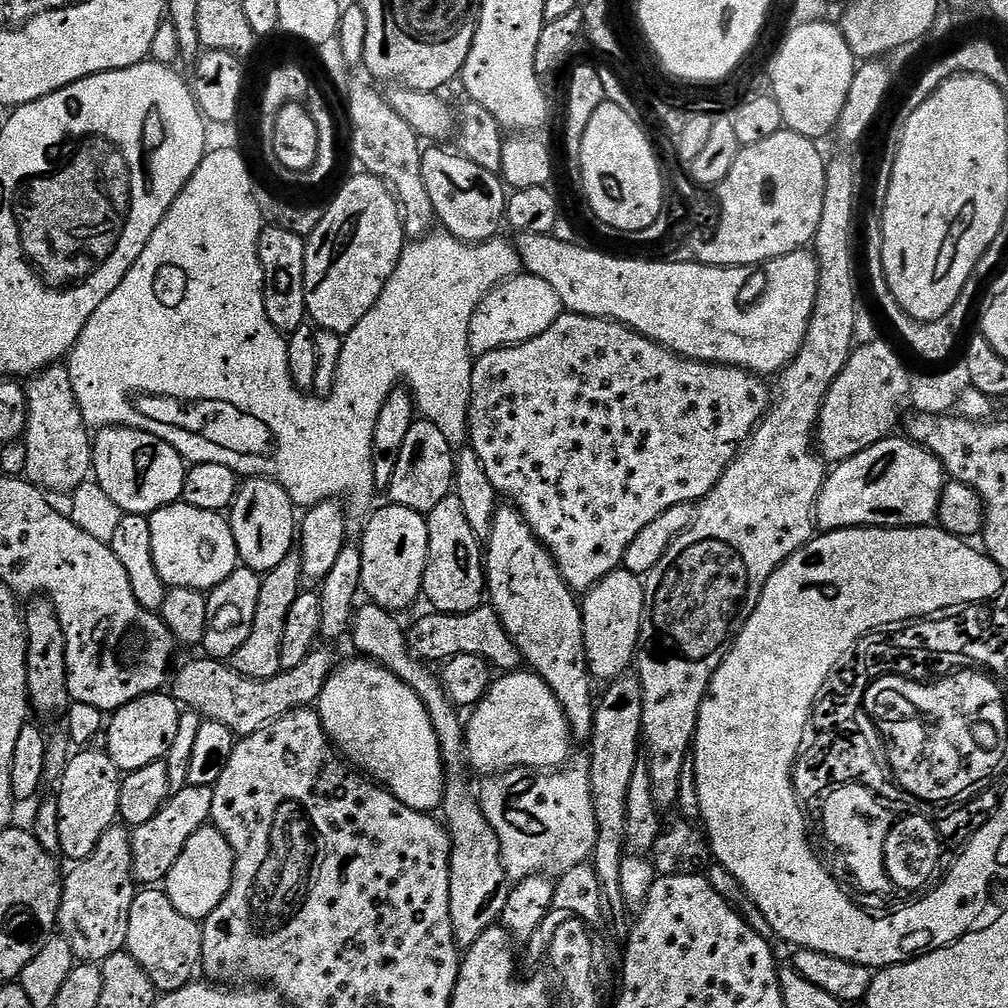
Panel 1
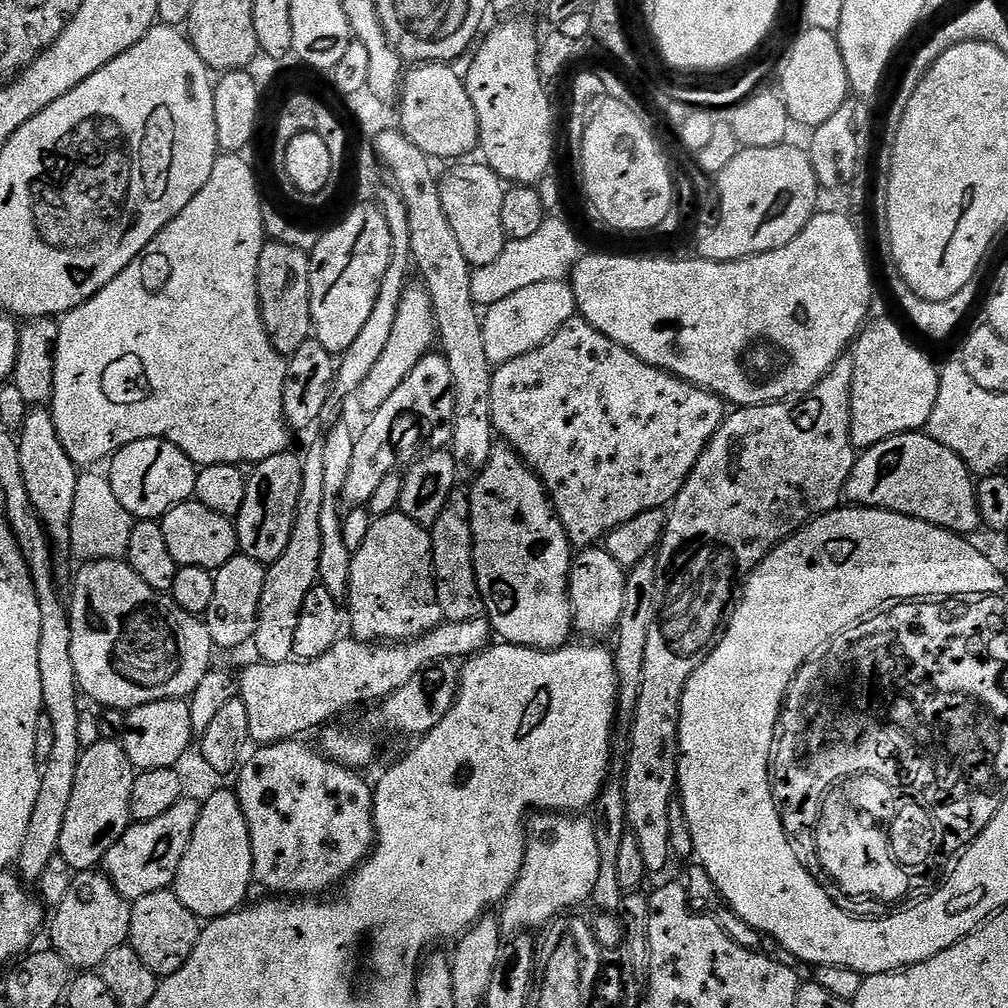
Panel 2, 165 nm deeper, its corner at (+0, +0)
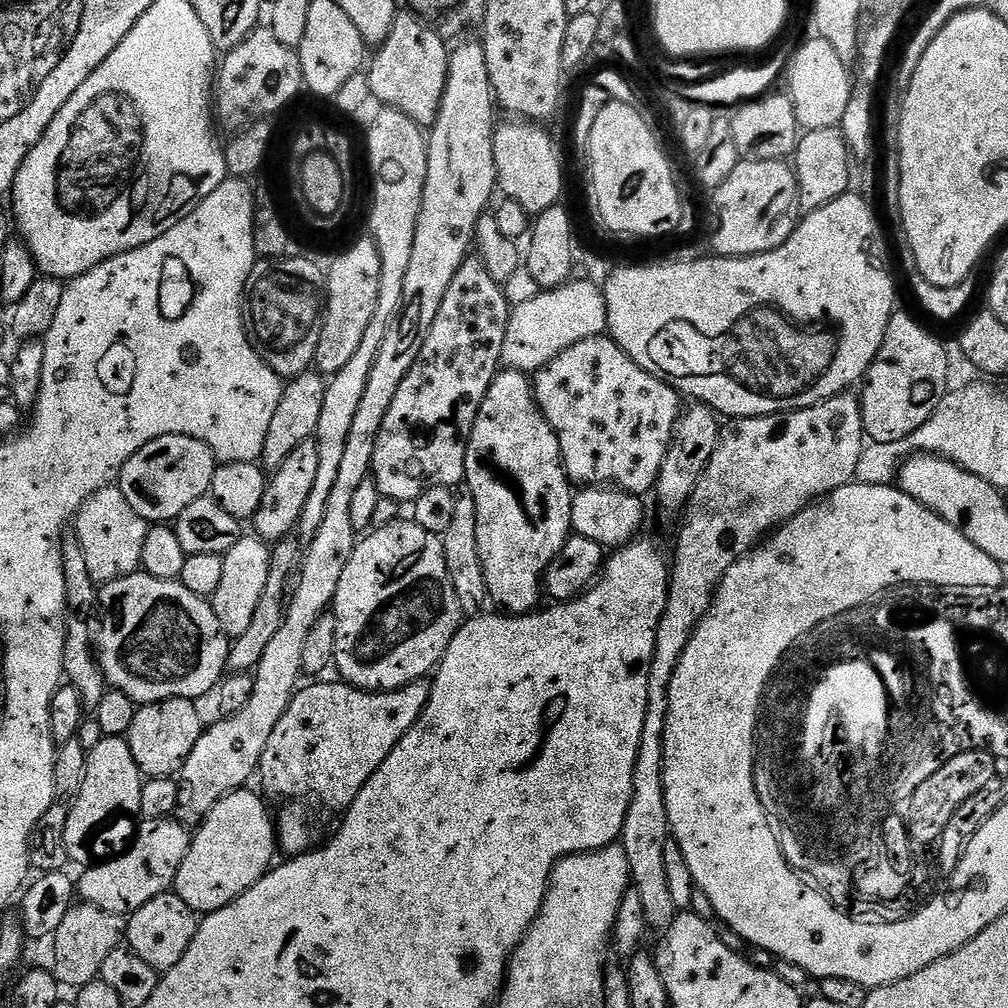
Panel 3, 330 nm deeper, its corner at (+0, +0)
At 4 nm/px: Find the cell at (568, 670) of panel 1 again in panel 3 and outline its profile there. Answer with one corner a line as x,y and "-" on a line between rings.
507,370
497,371
496,376
492,380
492,385
486,390
486,398
482,398
482,406
478,410
478,418
474,418
474,430
470,434
468,439
468,445
466,446
466,466
464,467
464,479
463,483
466,485
466,491
474,498
474,510
476,511
476,529
478,530
478,538
476,539
476,545
478,546
478,558
480,559
480,565
482,566
482,574
486,578
486,590
488,591
489,601
494,605
497,604
497,609
503,610
505,613
514,616
523,616
535,609
542,600
542,581
544,579
544,572
550,566
550,562
554,562
554,558
562,550
562,546
568,541
569,535
572,532
572,497
574,495
573,485
570,483
568,476
564,473
564,460
560,457
560,447
558,446
558,438
554,434
554,430
546,418
540,412
540,407
536,405
536,395
532,393
532,381
523,372
510,372

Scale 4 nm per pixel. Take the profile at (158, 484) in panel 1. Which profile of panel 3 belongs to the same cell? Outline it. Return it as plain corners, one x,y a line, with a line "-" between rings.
163,436
146,442
120,471
118,487
126,494
126,502
144,520
152,524
175,522
186,506
205,499
212,491
212,479
218,461
208,446
185,436

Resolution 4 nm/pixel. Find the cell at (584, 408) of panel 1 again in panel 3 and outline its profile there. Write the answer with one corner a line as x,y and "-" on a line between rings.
607,334
574,342
570,350
562,350
554,362
534,373
531,381
536,405
558,438
564,473
573,485
611,486
639,497
655,489
662,458
666,458
672,430
682,411
682,397
672,385
646,374

